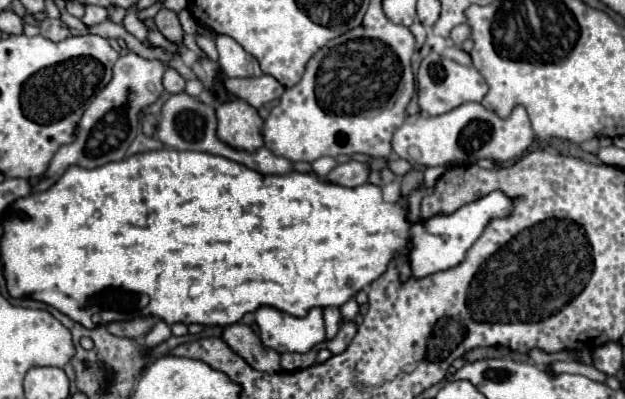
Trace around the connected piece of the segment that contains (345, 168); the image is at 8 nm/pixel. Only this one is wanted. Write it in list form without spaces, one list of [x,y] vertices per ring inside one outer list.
[[[349,161],[349,163],[337,165],[337,167],[325,177],[325,181],[331,181],[331,183],[343,185],[343,187],[355,187],[355,185],[367,183],[367,177],[369,177],[369,165],[367,165],[367,163]]]

